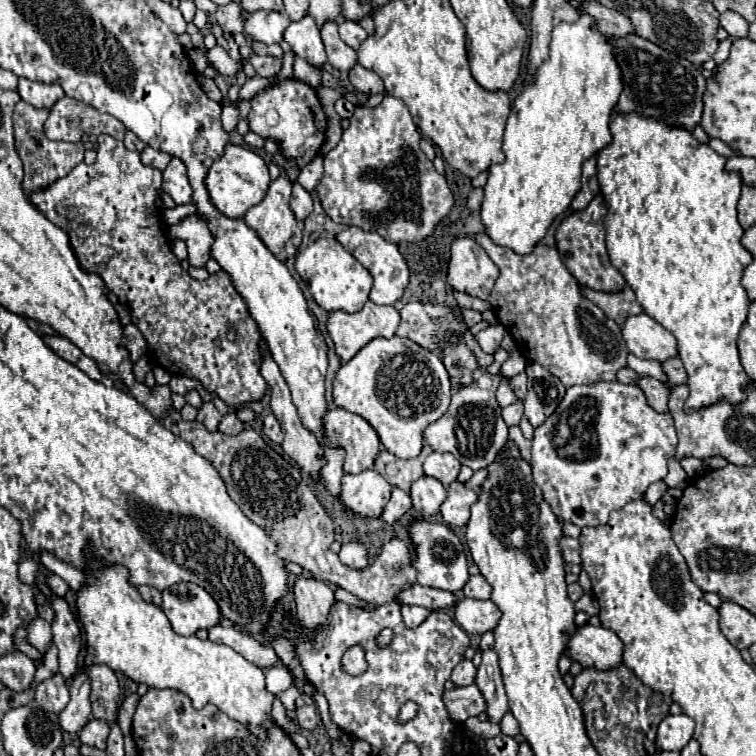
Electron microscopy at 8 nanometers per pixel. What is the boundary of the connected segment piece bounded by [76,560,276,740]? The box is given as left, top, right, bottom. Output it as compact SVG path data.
M92 560L90 570L86 570L88 584L84 590L78 592L78 614L80 622L88 634L88 656L86 664L108 664L114 672L124 672L128 678L132 678L138 684L146 684L148 688L170 688L186 694L192 700L194 708L202 708L204 704L218 706L224 714L228 714L232 720L242 722L248 726L248 730L258 736L260 740L268 738L266 728L262 726L266 720L276 724L272 720L272 702L274 694L266 690L264 684L264 670L248 662L244 656L240 656L236 650L224 644L214 644L210 640L200 640L196 636L186 638L172 630L170 620L166 614L156 608L154 604L146 604L138 590L128 582L128 572L122 566L108 566L104 568L104 562Z

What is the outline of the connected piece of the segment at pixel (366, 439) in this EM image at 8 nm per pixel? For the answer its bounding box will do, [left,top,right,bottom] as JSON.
[324,408,380,474]

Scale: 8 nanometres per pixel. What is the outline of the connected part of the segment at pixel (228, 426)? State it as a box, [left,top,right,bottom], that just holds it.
[218,414,244,436]

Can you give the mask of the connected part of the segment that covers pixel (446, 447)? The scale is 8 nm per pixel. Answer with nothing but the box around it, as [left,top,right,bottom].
[426,368,508,470]

